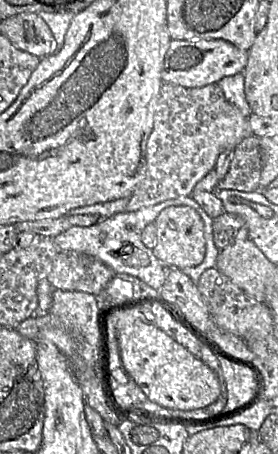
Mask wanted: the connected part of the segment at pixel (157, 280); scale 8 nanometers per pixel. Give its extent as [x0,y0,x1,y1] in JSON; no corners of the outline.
[53,196,220,291]

